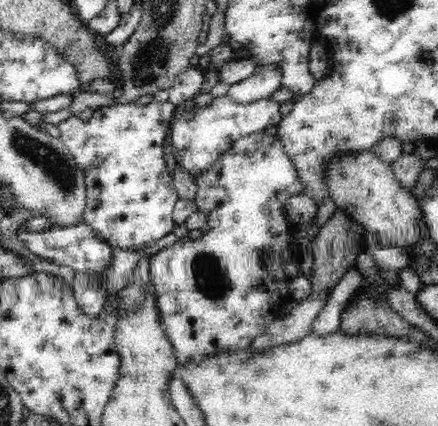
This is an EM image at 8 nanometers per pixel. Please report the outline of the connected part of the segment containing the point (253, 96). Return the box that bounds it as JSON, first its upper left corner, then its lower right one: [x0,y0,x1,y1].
[226,67,280,104]

